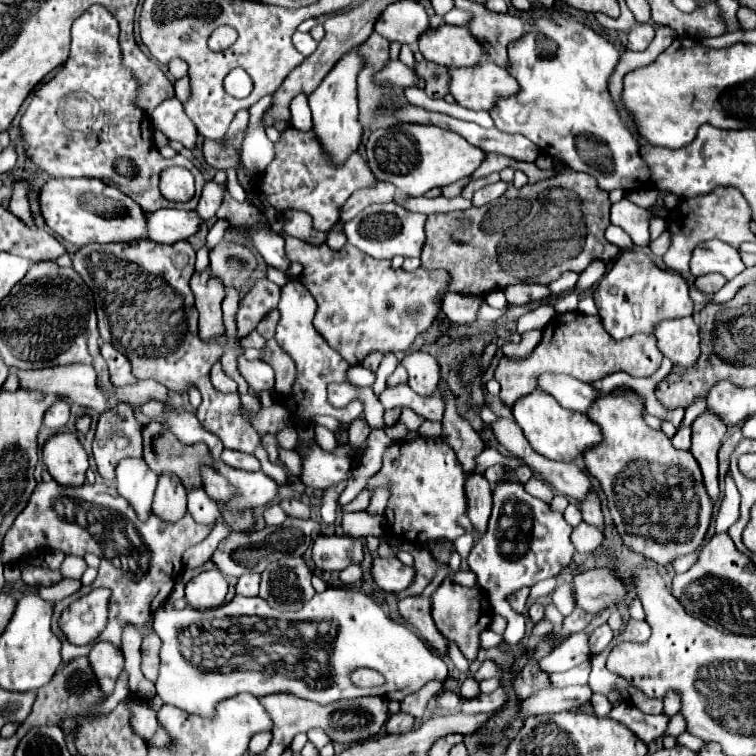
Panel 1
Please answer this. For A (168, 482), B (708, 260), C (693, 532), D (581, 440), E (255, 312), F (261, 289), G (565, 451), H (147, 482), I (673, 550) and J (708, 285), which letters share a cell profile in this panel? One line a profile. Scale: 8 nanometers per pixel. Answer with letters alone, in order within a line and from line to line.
A
B
C I
D G
E F
H
J

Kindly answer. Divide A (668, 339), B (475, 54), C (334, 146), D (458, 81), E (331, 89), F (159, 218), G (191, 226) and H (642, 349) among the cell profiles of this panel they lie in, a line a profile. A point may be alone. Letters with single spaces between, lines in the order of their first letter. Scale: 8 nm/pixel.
A
B
C E
D
F G
H

